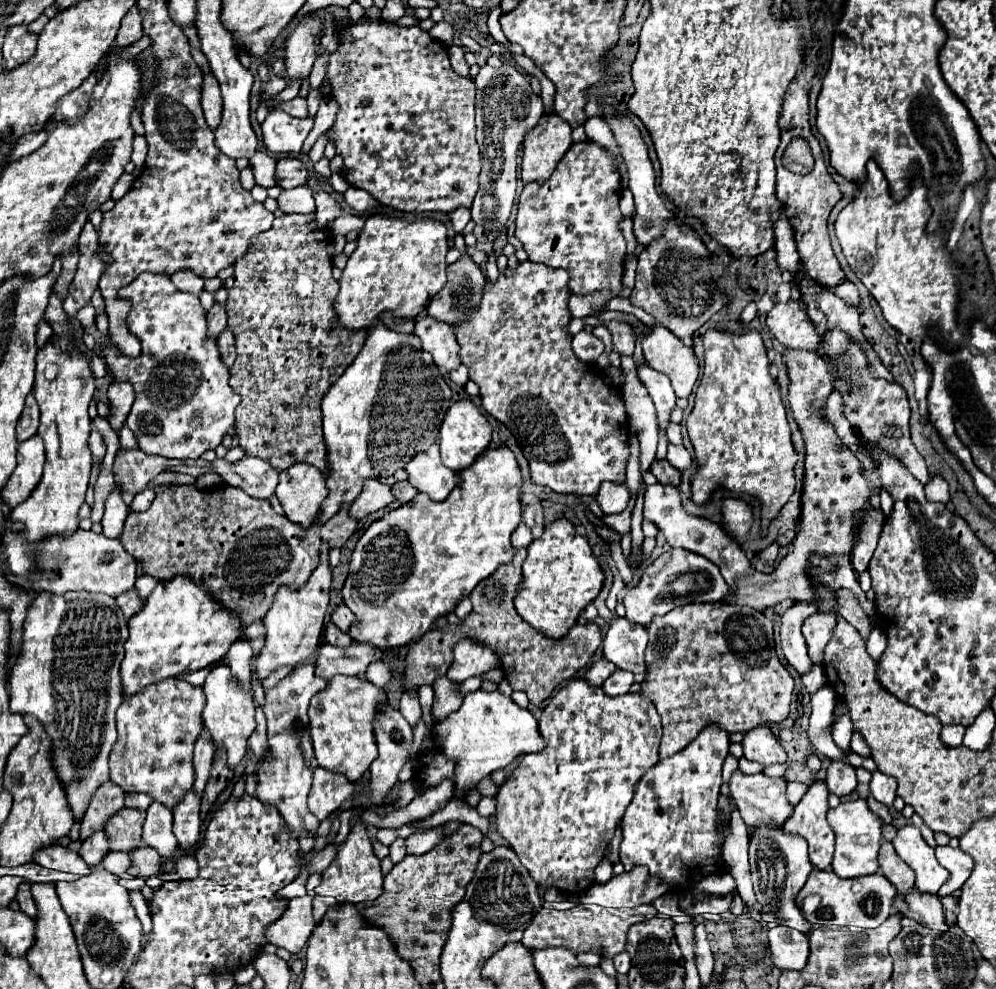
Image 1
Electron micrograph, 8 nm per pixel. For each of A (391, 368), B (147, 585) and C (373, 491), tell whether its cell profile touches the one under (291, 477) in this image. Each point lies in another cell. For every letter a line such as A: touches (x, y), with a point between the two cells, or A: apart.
A: touches (325, 498)
B: apart
C: apart

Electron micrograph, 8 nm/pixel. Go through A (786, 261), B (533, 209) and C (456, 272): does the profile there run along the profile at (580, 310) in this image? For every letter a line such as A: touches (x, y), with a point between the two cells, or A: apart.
A: apart
B: touches (593, 293)
C: apart

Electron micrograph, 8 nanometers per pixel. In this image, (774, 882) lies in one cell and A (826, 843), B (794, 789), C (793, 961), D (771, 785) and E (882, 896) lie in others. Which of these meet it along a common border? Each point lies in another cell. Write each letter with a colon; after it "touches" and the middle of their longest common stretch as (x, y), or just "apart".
A: touches (803, 838)
B: apart
C: touches (793, 928)
D: touches (767, 823)
E: touches (806, 880)

